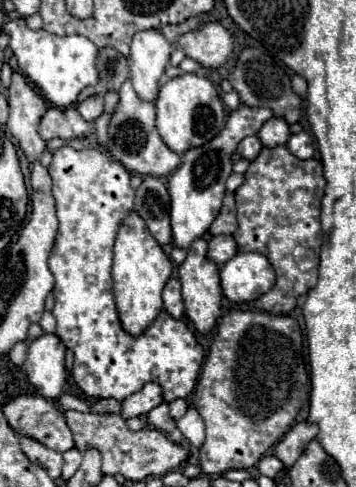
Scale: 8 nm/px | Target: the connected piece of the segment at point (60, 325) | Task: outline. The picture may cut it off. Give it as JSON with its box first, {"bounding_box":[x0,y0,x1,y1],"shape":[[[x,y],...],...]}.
{"bounding_box":[48,147,204,403],"shape":[[[62,147],[54,151],[54,159],[48,171],[52,177],[52,193],[56,199],[56,211],[60,221],[56,245],[48,259],[48,267],[56,279],[56,285],[52,289],[56,297],[52,315],[56,317],[56,335],[74,353],[72,377],[76,385],[92,399],[122,401],[128,395],[140,391],[146,383],[158,383],[162,387],[162,397],[166,403],[172,403],[174,399],[186,399],[196,387],[196,379],[204,361],[204,349],[198,343],[196,333],[186,321],[174,319],[172,315],[168,315],[168,311],[162,309],[156,323],[146,327],[140,335],[130,335],[122,327],[112,293],[112,247],[116,231],[120,221],[134,207],[134,189],[130,187],[130,173],[122,163],[110,159],[108,151],[76,151],[72,147]]]}

